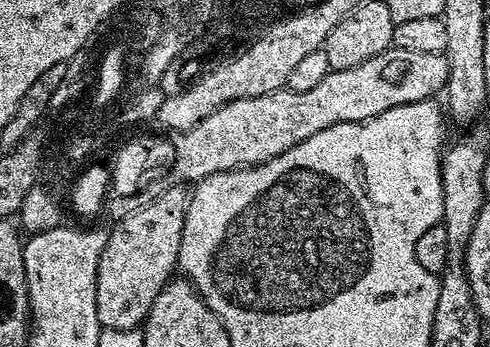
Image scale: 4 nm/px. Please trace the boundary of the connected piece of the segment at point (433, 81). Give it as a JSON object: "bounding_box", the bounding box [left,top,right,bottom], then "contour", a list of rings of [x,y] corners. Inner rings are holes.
{"bounding_box":[172,48,448,182],"contour":[[[389,48],[381,52],[378,56],[370,56],[370,60],[362,60],[362,64],[354,64],[354,68],[342,68],[341,70],[329,70],[326,80],[321,80],[315,88],[310,88],[310,92],[294,92],[290,89],[275,90],[266,96],[250,96],[246,100],[234,100],[230,104],[223,105],[218,108],[217,112],[212,112],[210,116],[206,116],[202,123],[195,125],[194,128],[179,131],[172,140],[175,148],[175,162],[172,169],[173,175],[177,175],[179,181],[197,182],[206,176],[217,174],[220,171],[243,169],[246,166],[257,166],[266,160],[270,160],[274,156],[278,156],[282,152],[286,152],[290,148],[294,148],[294,144],[302,144],[302,140],[310,140],[310,136],[314,136],[318,132],[322,132],[326,128],[330,128],[334,124],[346,124],[347,122],[365,122],[374,116],[378,116],[382,112],[386,112],[390,108],[398,108],[406,104],[414,104],[415,102],[426,102],[437,97],[436,93],[443,91],[448,84],[448,59],[444,54],[435,54],[434,52],[406,52],[406,48]]]}

